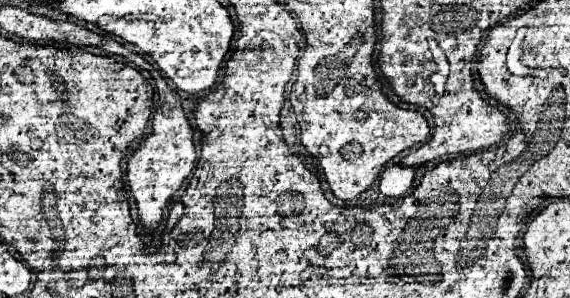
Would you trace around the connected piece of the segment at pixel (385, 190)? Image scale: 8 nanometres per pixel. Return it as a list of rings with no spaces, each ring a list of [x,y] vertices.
[[[392,164],[388,166],[382,176],[380,176],[380,192],[384,196],[390,198],[402,198],[404,194],[408,194],[408,190],[414,186],[416,180],[416,168],[412,166],[400,166],[400,164]]]

